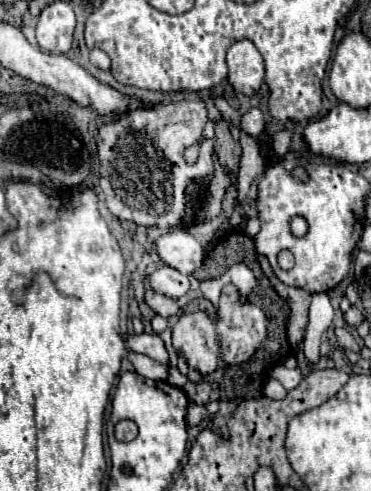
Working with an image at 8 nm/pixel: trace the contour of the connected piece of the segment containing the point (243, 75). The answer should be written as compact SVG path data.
M249 39L235 41L227 51L227 67L229 67L229 83L235 91L243 95L255 95L263 85L263 57Z

